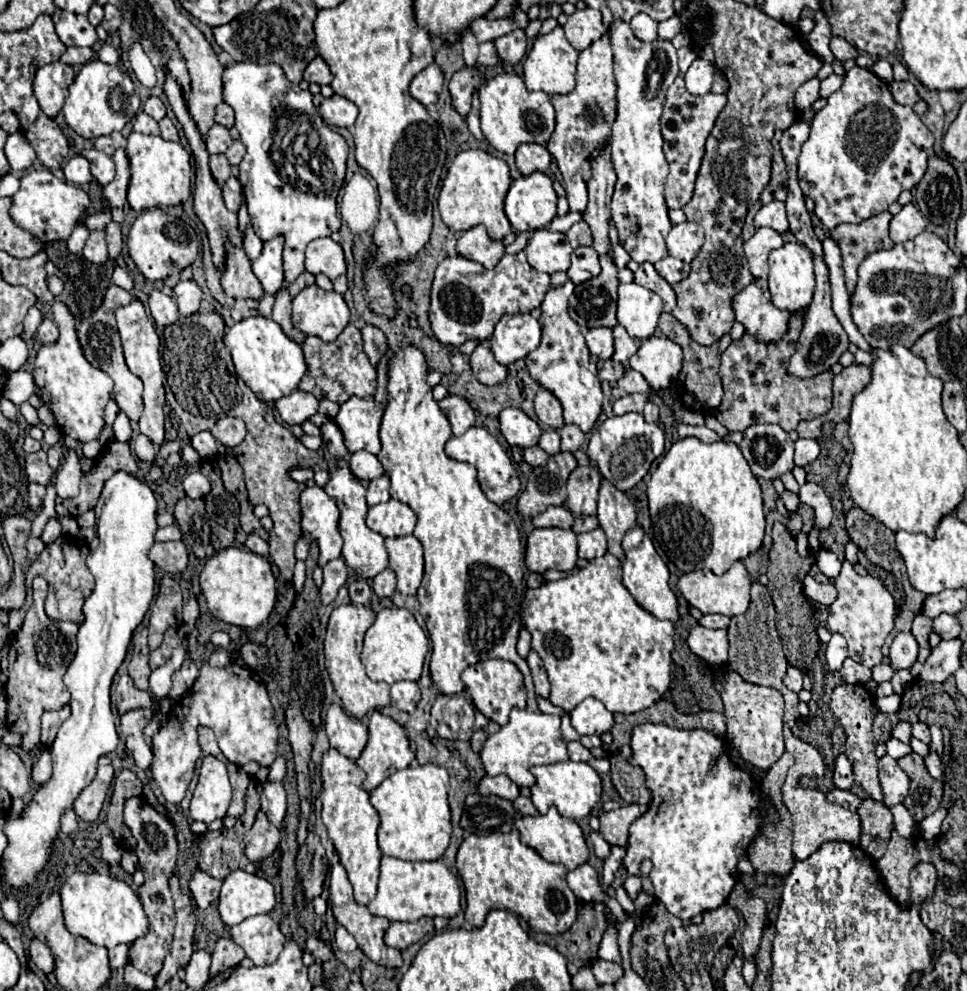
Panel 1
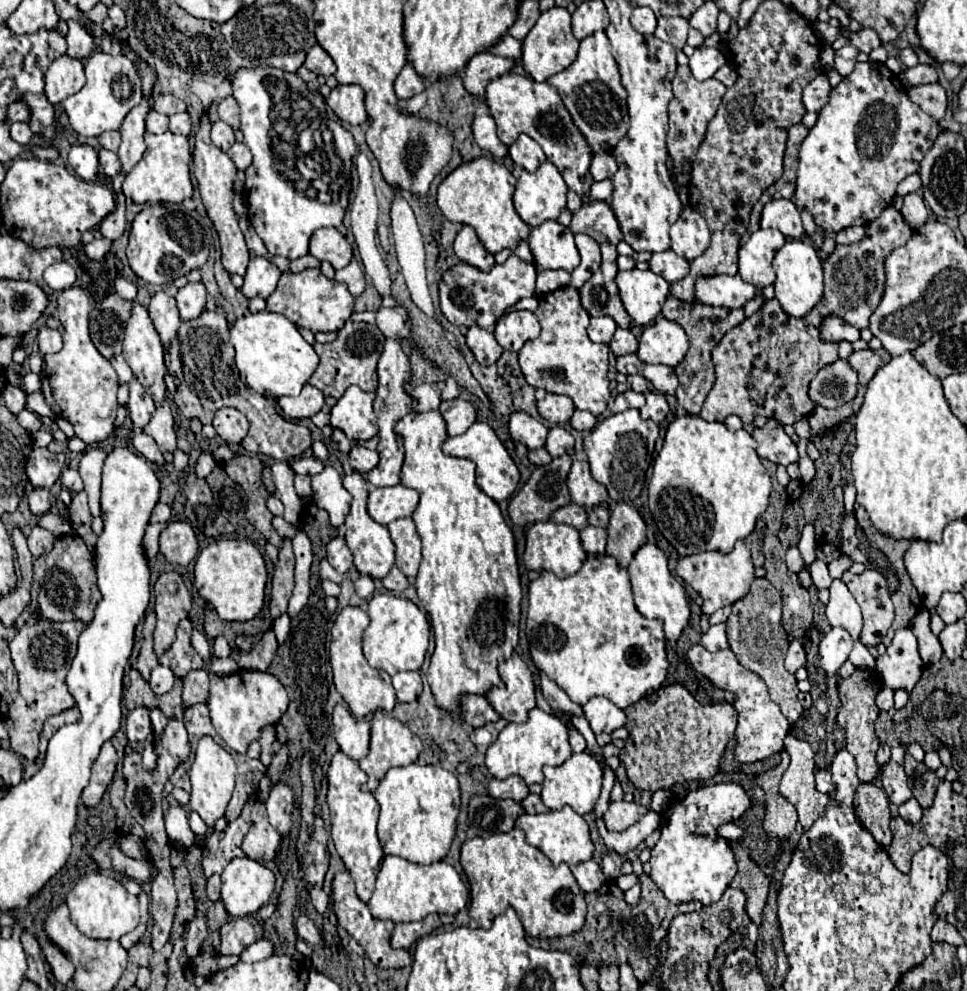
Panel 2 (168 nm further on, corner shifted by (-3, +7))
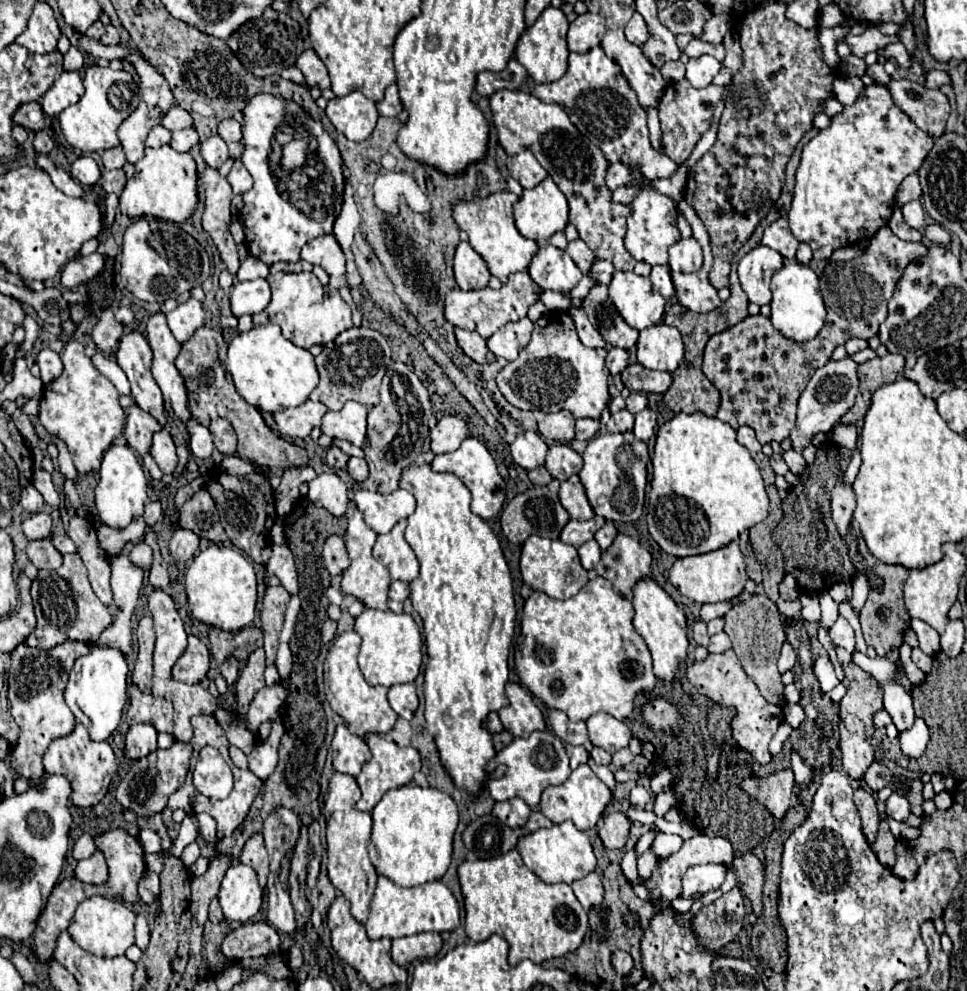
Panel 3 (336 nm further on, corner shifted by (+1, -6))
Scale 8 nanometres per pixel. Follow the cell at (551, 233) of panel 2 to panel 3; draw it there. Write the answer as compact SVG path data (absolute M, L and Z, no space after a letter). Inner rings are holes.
M551 243L539 245L527 273L539 287L559 293L569 293L583 275L573 259Z

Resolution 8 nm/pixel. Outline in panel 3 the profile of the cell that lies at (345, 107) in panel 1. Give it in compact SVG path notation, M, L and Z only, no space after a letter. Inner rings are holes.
M359 91L331 99L325 113L333 127L349 141L365 141L373 133L379 119L375 103Z

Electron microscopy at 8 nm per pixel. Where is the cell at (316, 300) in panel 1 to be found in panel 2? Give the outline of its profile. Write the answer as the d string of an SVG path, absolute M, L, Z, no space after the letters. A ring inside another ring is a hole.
M307 268L299 274L283 272L281 280L277 284L277 290L265 302L267 302L267 310L283 314L297 326L307 328L313 334L317 334L317 332L341 330L345 320L353 312L353 300L355 298L351 296L351 292L347 290L345 284L329 280L327 276L321 274L319 268Z

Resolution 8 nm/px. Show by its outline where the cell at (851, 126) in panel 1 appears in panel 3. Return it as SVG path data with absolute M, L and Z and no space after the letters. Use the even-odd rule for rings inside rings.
M873 83L863 87L853 105L845 105L843 111L831 117L831 125L821 129L801 153L801 163L797 167L797 183L793 191L793 203L789 209L789 227L793 235L813 249L813 259L829 259L839 247L853 245L863 239L871 239L879 227L887 225L895 193L901 181L917 173L927 153L933 147L933 137L923 133L891 99L885 85Z

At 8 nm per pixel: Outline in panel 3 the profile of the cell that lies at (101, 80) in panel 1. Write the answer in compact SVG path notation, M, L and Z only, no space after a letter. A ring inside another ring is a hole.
M93 65L87 69L83 85L85 85L85 95L75 105L69 105L65 111L61 111L59 115L61 131L67 143L81 149L83 153L93 153L93 151L101 153L105 149L117 147L119 145L117 127L137 109L139 103L135 79L123 69L113 71L109 67Z

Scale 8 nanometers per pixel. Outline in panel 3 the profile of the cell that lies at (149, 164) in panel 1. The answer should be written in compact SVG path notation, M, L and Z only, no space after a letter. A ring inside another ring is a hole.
M169 145L145 149L145 157L135 165L135 175L127 181L121 197L121 211L131 219L157 217L161 221L183 223L197 205L197 169L189 153L179 153Z

